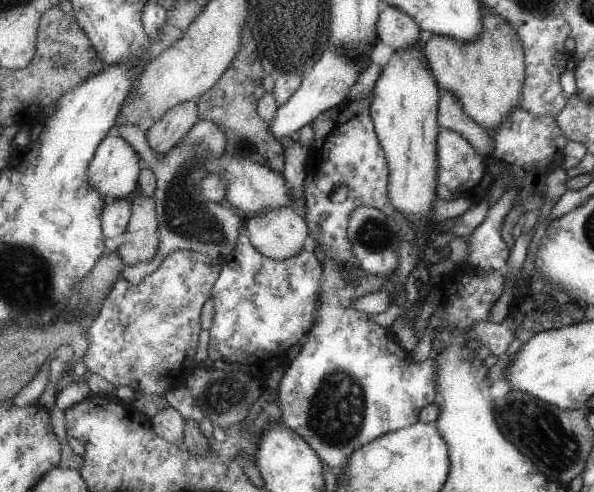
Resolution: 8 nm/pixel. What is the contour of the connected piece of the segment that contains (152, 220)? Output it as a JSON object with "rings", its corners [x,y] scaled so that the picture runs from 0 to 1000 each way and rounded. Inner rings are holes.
{"rings":[[[231,396],[222,413],[222,441],[214,472],[195,482],[197,514],[210,543],[261,530],[269,506],[269,467],[259,400]]]}

